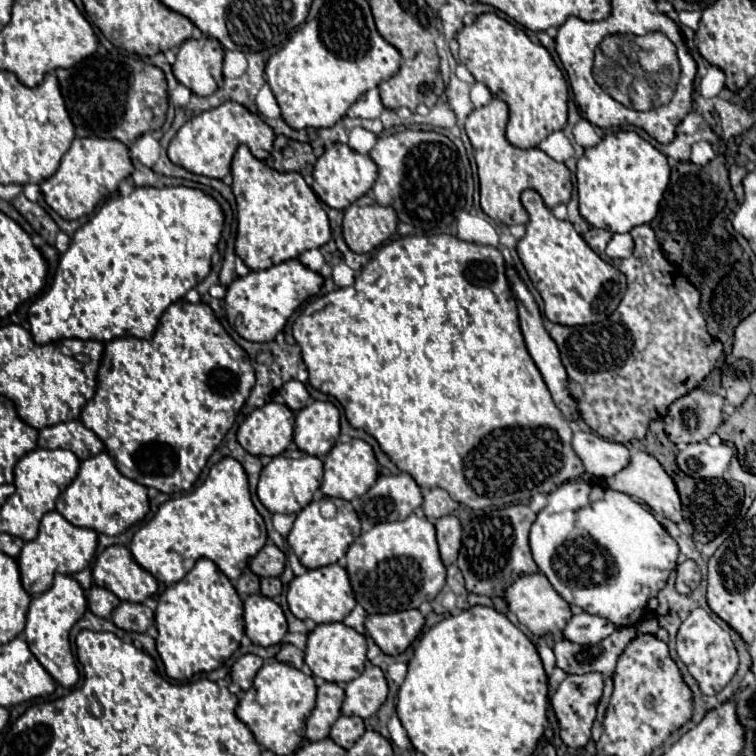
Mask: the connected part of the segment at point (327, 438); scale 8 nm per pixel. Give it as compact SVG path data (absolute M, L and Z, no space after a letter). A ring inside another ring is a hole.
M314 401L296 413L294 443L300 451L324 457L340 435L340 413L330 401Z

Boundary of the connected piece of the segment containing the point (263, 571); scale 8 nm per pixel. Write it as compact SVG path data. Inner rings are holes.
M268 541L250 561L250 571L256 573L258 577L278 577L282 569L284 569L284 553L272 541Z

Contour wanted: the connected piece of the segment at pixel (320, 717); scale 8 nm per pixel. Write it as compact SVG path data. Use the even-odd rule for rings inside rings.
M322 683L318 687L316 707L306 723L306 739L320 741L328 737L330 725L340 717L340 705L344 699L344 689L336 683Z

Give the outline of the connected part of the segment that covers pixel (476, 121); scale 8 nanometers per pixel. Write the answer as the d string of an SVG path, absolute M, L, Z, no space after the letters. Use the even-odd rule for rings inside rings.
M494 97L488 105L478 107L470 113L466 121L466 133L474 147L474 157L478 165L482 211L494 221L516 225L516 223L526 223L526 209L520 203L520 193L524 189L538 191L546 207L554 209L556 205L570 201L572 183L568 167L548 157L542 149L518 149L510 145L504 137L506 121L508 121L508 105Z

